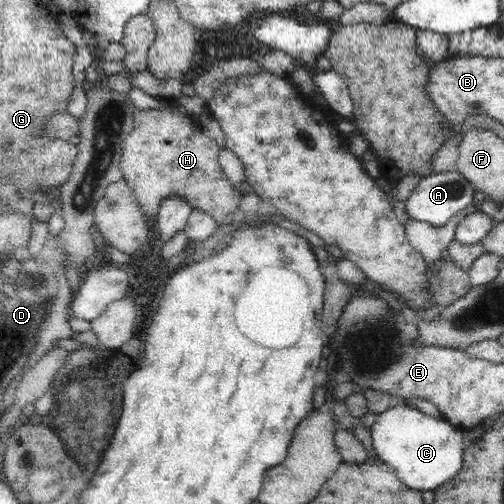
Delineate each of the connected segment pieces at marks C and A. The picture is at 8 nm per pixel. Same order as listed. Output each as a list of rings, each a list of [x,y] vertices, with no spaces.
[[[404,405],[395,406],[381,412],[370,430],[376,459],[388,464],[408,489],[436,491],[450,483],[463,468],[466,448],[463,431],[443,418],[422,414]]]
[[[456,171],[428,174],[406,196],[403,202],[404,208],[410,220],[425,222],[434,228],[442,228],[459,210],[472,209],[472,195],[475,191]]]

